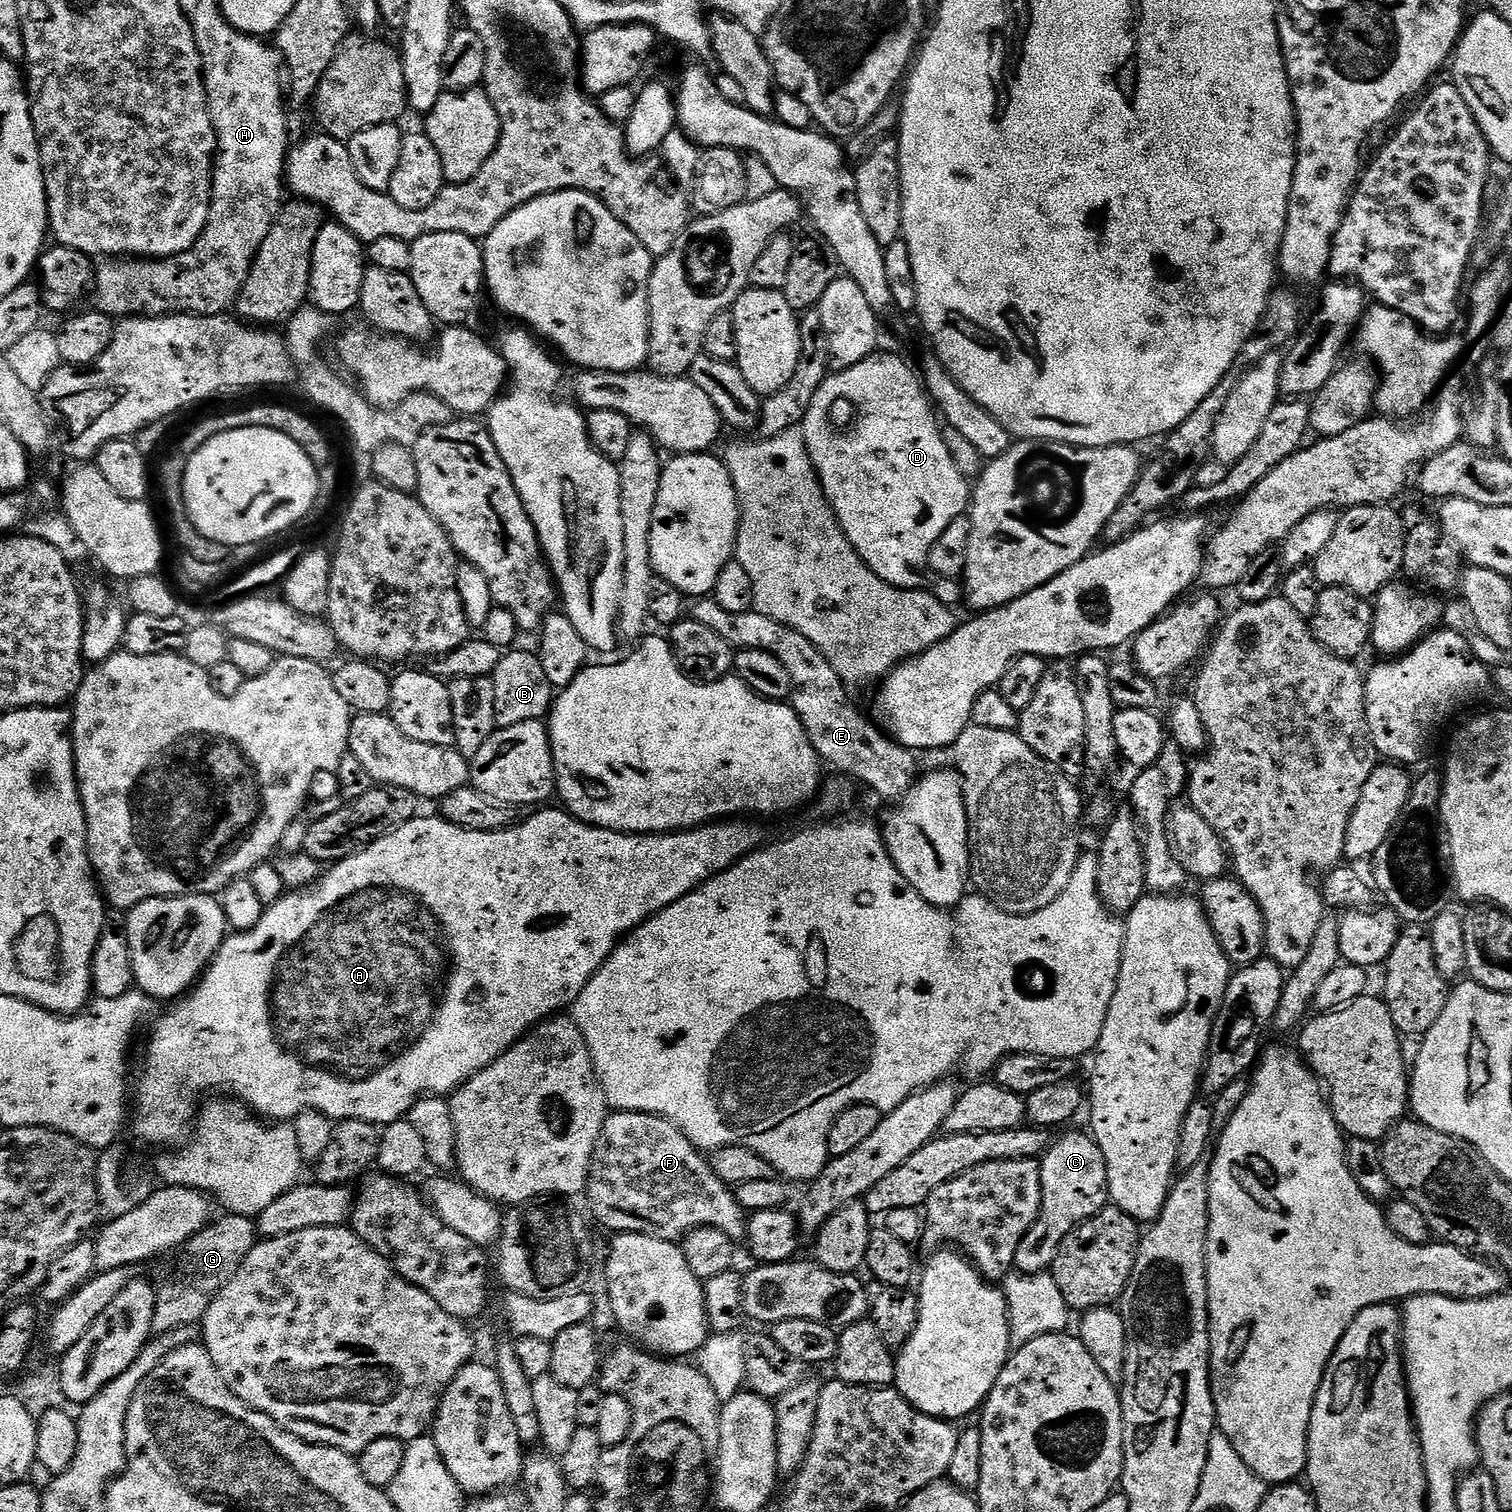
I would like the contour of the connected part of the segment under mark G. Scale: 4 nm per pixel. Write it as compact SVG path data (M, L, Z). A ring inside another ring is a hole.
M225 1213L221 1217L211 1221L193 1240L184 1245L182 1249L184 1257L181 1258L176 1273L164 1285L159 1285L152 1319L153 1333L159 1334L175 1328L199 1325L210 1302L237 1273L242 1261L258 1242L253 1217L232 1213Z

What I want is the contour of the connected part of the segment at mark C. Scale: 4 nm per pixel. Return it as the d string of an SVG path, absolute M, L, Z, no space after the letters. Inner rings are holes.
M1065 1131L1063 1134L1065 1136L1060 1136L1051 1141L1050 1147L1043 1156L1039 1157L1038 1163L1040 1165L1040 1177L1042 1178L1042 1206L1040 1207L1040 1217L1034 1222L1034 1226L1030 1226L1030 1230L1026 1234L1026 1238L1022 1238L1022 1243L1018 1245L1018 1254L1016 1255L1016 1267L1015 1271L1025 1272L1027 1276L1037 1276L1039 1272L1048 1272L1051 1269L1054 1258L1058 1258L1058 1250L1062 1246L1062 1242L1067 1238L1070 1233L1072 1233L1075 1228L1080 1227L1092 1217L1098 1215L1098 1213L1109 1207L1110 1197L1108 1194L1108 1175L1106 1174L1106 1158L1102 1154L1102 1150L1096 1145L1096 1141L1092 1139L1091 1135L1087 1131L1084 1132L1068 1132Z

